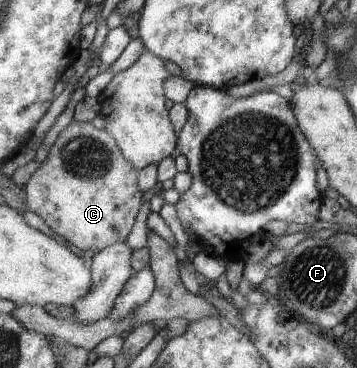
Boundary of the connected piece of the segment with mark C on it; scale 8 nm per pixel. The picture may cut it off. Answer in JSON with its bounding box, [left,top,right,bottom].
[24,121,144,254]

